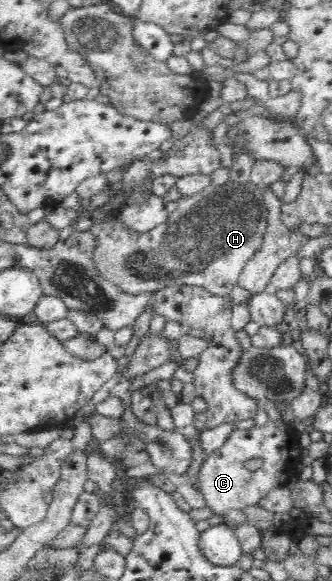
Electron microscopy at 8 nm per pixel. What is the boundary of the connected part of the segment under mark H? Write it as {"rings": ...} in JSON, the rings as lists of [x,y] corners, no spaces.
{"rings":[[[228,180],[225,184],[208,185],[194,196],[180,197],[178,208],[169,214],[168,220],[148,232],[139,232],[129,228],[121,220],[121,204],[117,212],[106,217],[104,222],[92,224],[90,232],[94,234],[94,269],[100,277],[112,282],[125,294],[138,295],[154,293],[173,285],[188,284],[200,286],[216,296],[228,296],[232,286],[237,285],[239,274],[252,256],[261,250],[264,233],[268,228],[268,206],[263,191],[251,181],[238,184]]]}

